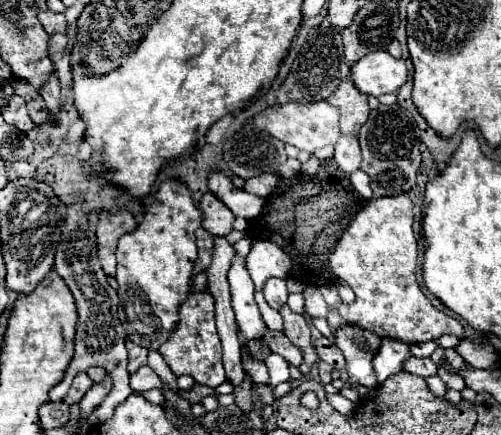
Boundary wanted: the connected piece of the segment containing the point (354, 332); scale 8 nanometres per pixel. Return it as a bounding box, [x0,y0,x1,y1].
[334,325,382,387]

